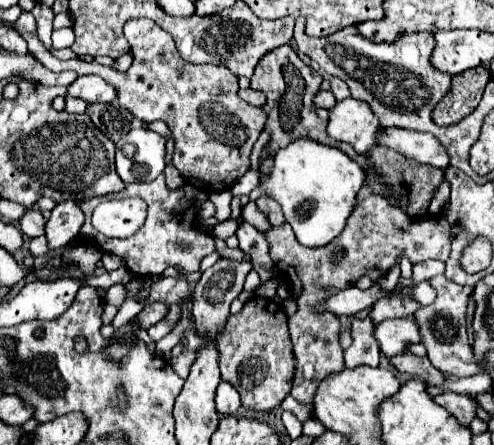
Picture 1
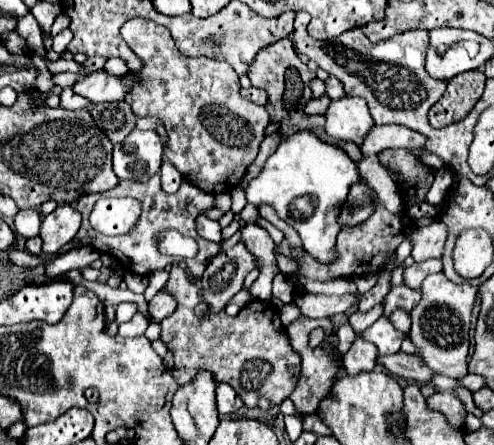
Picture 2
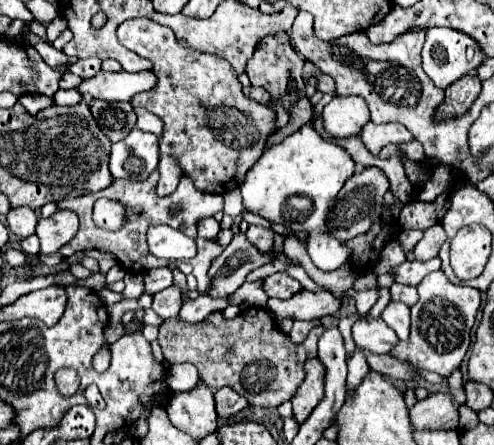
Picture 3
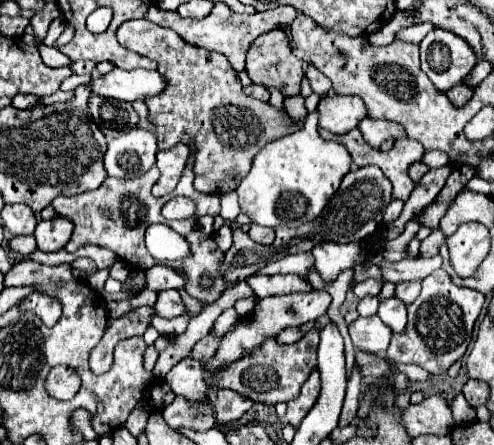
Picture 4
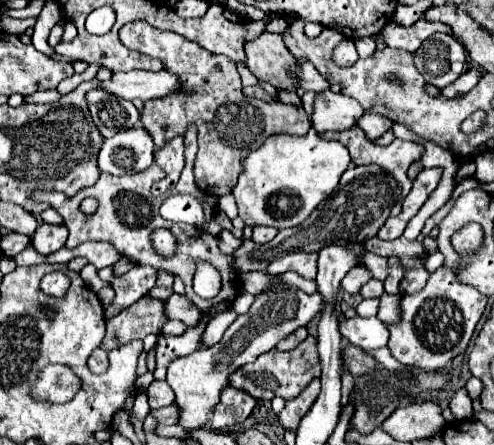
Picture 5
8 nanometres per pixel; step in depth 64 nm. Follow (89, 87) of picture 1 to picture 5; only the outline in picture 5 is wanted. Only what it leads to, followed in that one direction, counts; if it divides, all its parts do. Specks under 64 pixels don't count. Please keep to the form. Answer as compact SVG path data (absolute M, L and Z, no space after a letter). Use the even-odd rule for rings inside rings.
M132 70L132 72L114 72L110 80L102 82L102 88L126 98L126 100L150 100L150 98L162 98L168 94L176 94L182 90L182 82L172 72L144 72L144 70Z

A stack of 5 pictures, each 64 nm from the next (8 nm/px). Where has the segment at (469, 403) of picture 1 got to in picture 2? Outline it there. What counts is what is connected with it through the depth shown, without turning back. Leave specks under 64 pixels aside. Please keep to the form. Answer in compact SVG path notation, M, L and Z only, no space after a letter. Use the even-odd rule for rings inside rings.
M436 392L430 398L426 398L426 402L428 402L430 410L436 410L436 412L444 414L444 418L448 420L450 426L460 428L464 424L466 410L464 410L462 402L452 392Z

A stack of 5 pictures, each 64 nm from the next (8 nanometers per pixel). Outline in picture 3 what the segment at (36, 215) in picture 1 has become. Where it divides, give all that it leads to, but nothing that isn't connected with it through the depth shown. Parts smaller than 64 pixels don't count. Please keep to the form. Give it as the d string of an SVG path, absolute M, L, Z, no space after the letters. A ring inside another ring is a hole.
M18 206L18 208L10 208L10 212L6 214L8 220L8 230L12 234L16 234L18 238L28 238L34 234L36 224L38 224L38 216L32 208L28 206Z

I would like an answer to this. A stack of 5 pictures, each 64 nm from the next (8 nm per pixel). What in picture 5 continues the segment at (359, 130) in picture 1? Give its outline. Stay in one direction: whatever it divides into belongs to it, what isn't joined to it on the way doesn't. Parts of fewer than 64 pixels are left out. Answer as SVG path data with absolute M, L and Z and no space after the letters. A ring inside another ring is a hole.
M324 90L314 98L314 112L310 116L312 128L322 134L326 130L348 130L364 114L356 100L344 94Z

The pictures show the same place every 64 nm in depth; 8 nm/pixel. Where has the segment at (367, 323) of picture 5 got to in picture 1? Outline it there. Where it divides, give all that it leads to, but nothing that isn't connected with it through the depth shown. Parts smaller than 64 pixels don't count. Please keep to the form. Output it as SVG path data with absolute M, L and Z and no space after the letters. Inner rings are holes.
M414 318L382 320L380 324L374 326L374 338L380 344L380 352L388 358L404 352L408 344L420 342Z

